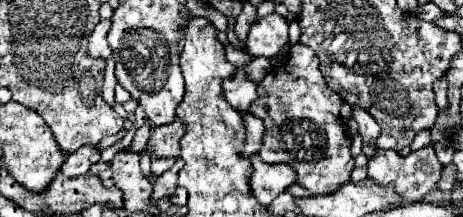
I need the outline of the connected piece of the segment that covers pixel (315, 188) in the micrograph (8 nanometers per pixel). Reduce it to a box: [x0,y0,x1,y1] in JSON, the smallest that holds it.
[251,46,355,194]

